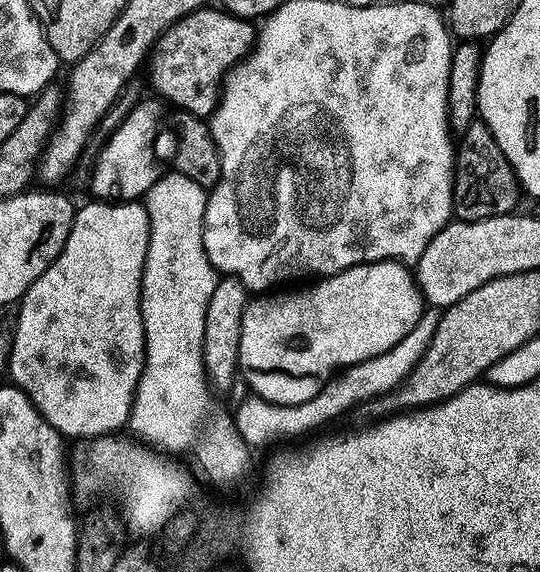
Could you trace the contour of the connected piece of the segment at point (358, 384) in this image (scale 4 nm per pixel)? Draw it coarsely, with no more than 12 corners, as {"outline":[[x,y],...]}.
{"outline":[[424,310],[393,349],[342,368],[309,401],[250,393],[233,407],[248,448],[303,435],[368,403],[417,365],[439,324]]}

